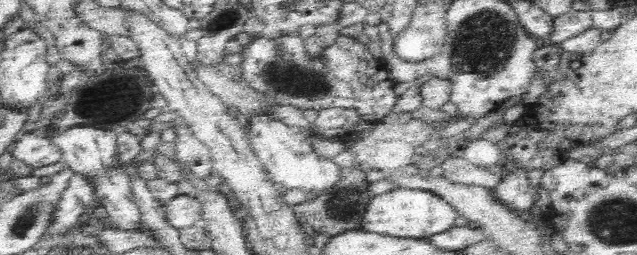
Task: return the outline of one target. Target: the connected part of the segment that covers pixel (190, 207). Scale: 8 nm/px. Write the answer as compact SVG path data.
M184 191L166 203L164 211L168 223L172 225L172 231L182 231L184 228L191 228L201 222L199 203Z

